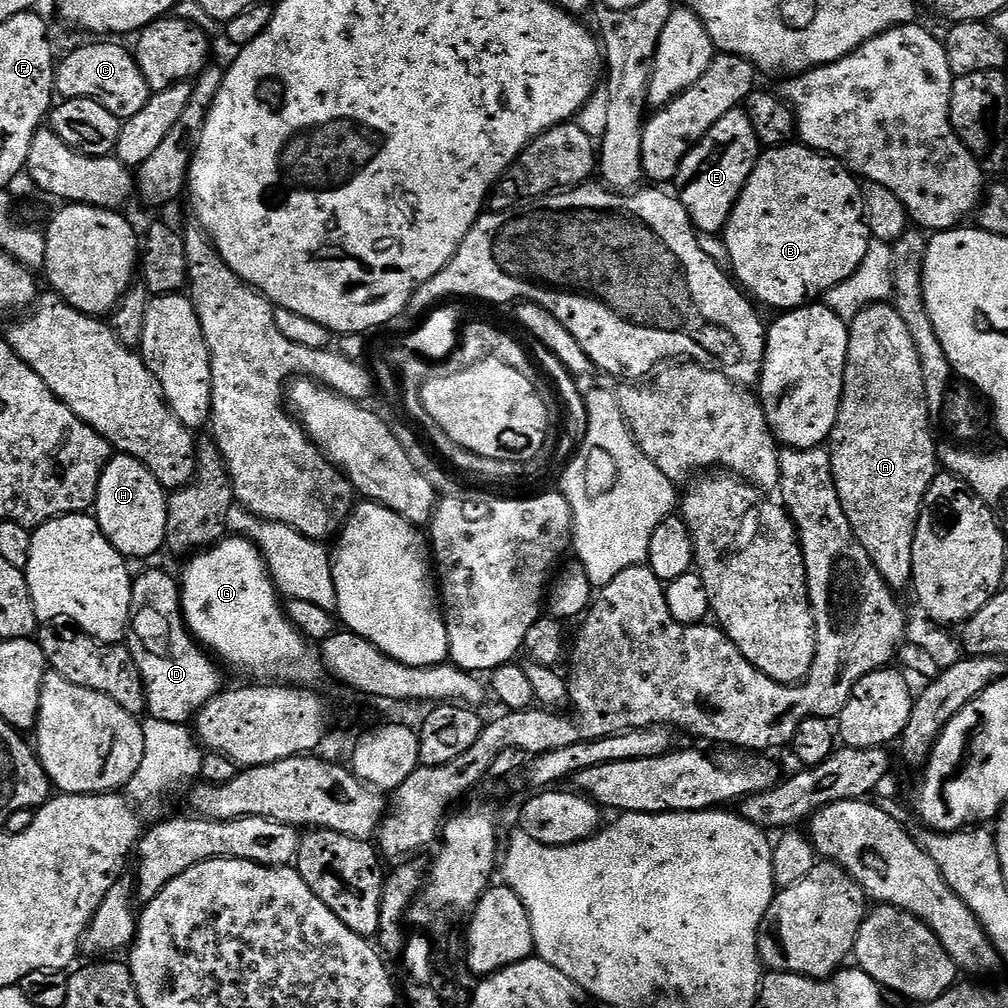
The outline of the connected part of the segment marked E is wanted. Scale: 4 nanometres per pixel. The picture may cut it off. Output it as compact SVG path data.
M737 106L726 113L711 130L693 144L680 163L680 173L675 183L680 184L678 199L686 214L692 220L692 227L697 233L721 233L728 215L746 186L757 160L762 155L762 145L750 126L750 118L743 107Z

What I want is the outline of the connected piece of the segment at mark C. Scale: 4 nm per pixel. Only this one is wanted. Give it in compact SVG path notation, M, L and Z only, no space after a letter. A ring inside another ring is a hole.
M84 44L74 49L61 64L59 61L55 65L54 92L65 100L92 99L121 122L138 114L150 95L148 83L142 78L133 53L120 44Z

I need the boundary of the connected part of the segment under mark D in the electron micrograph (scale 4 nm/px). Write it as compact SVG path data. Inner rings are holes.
M144 572L133 579L132 615L126 633L126 647L133 664L136 665L136 675L139 676L142 685L142 699L146 705L147 715L151 719L187 725L199 709L225 687L226 683L220 677L221 665L205 651L184 623L177 581L172 581L164 572Z

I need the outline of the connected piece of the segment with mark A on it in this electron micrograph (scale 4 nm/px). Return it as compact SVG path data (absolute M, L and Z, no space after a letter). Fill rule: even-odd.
M891 303L872 304L863 308L848 324L848 349L846 350L846 370L844 371L844 389L840 395L840 409L832 427L832 434L826 447L832 455L832 477L836 483L836 493L840 499L842 510L850 522L856 535L856 541L866 550L870 562L882 574L884 581L893 590L908 588L912 582L912 542L916 532L916 520L920 516L920 507L924 496L932 484L932 479L938 475L938 444L932 441L932 432L928 429L930 417L924 401L924 379L918 358L918 350L914 346L914 338L910 338L910 330L906 330L906 322L902 322L902 314Z

